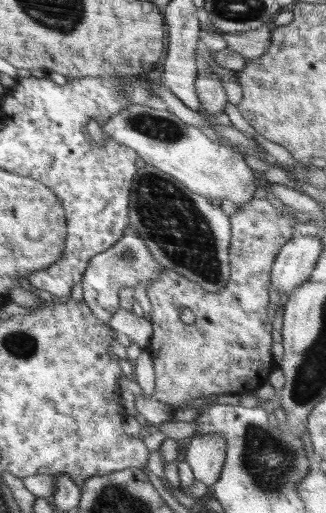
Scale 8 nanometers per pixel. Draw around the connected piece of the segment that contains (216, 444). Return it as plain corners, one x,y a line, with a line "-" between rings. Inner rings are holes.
221,432
193,436
183,443
184,458
196,481
214,485
226,460
225,436

